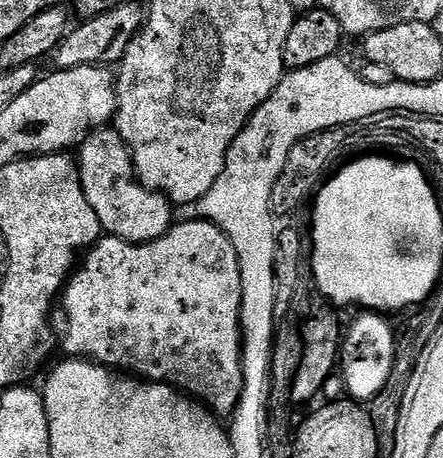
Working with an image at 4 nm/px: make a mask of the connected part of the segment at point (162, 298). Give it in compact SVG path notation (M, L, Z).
M193 220L171 226L169 232L154 242L135 244L119 238L103 236L90 247L88 253L81 259L72 277L64 287L60 298L60 306L66 309L66 338L75 346L79 355L100 362L104 366L129 372L142 380L165 382L167 386L193 396L199 403L205 404L215 415L233 415L238 402L242 399L242 281L240 280L240 260L236 256L236 248L232 248L232 240L224 236L218 226L205 220Z

